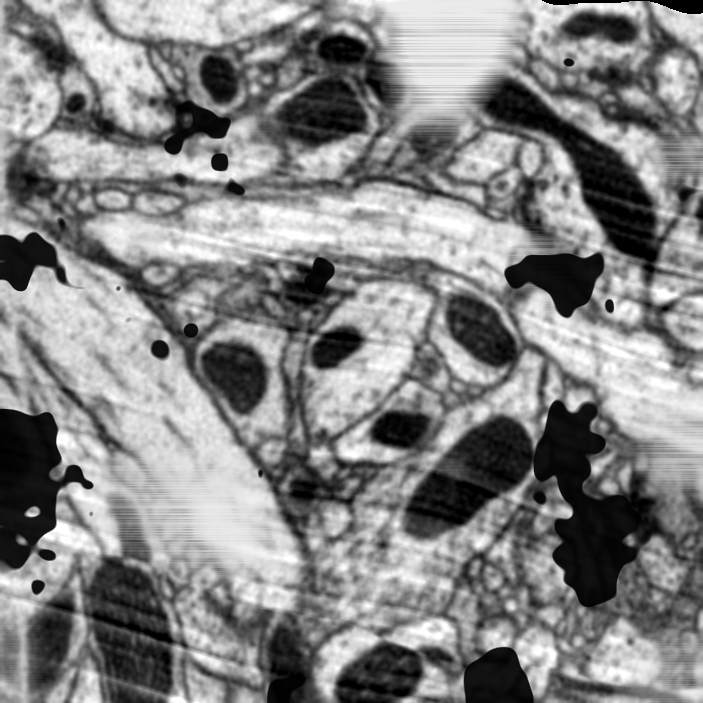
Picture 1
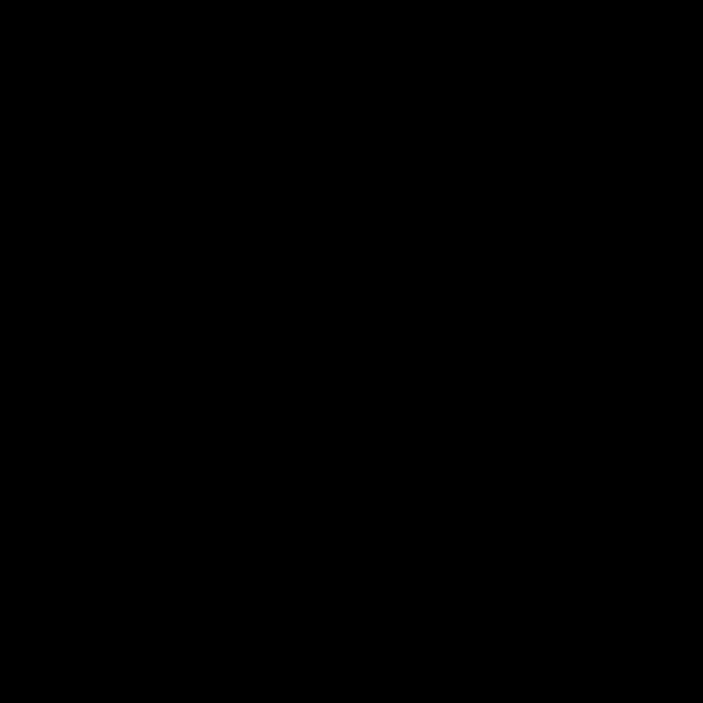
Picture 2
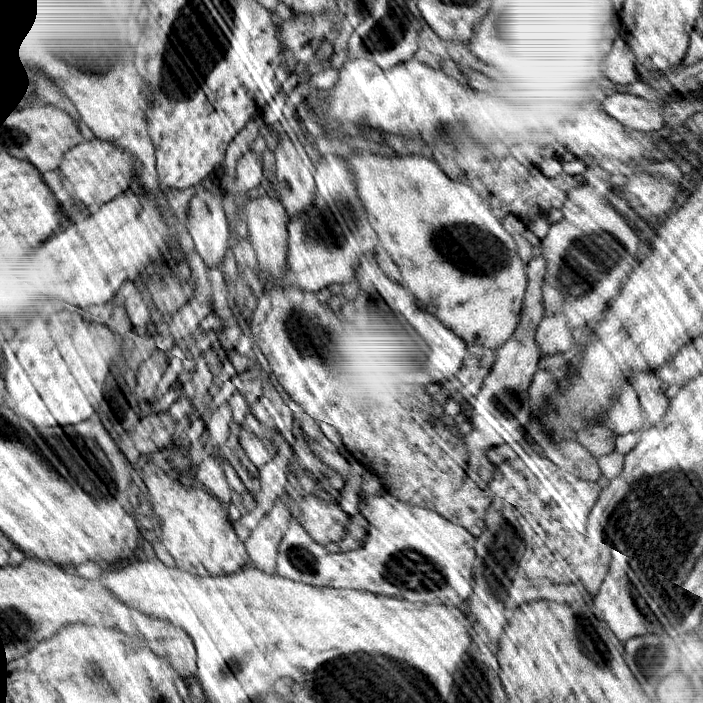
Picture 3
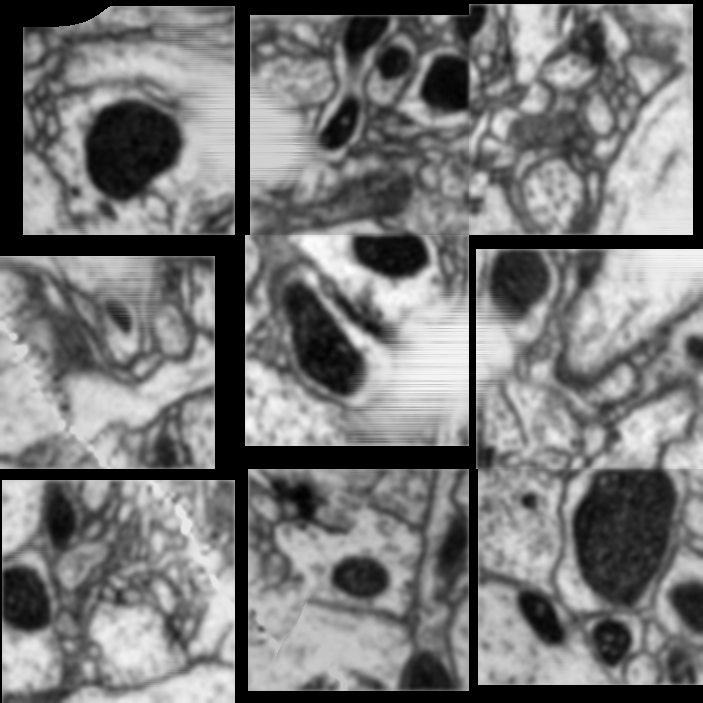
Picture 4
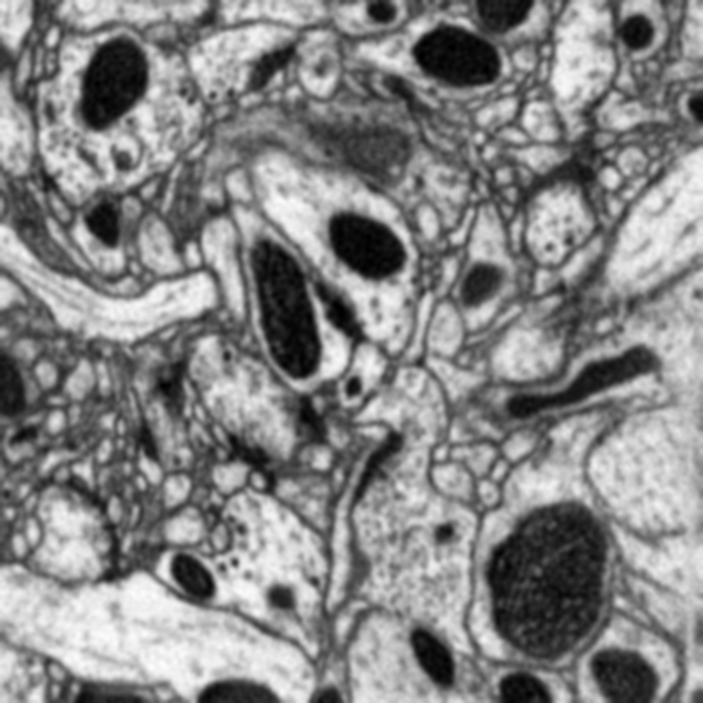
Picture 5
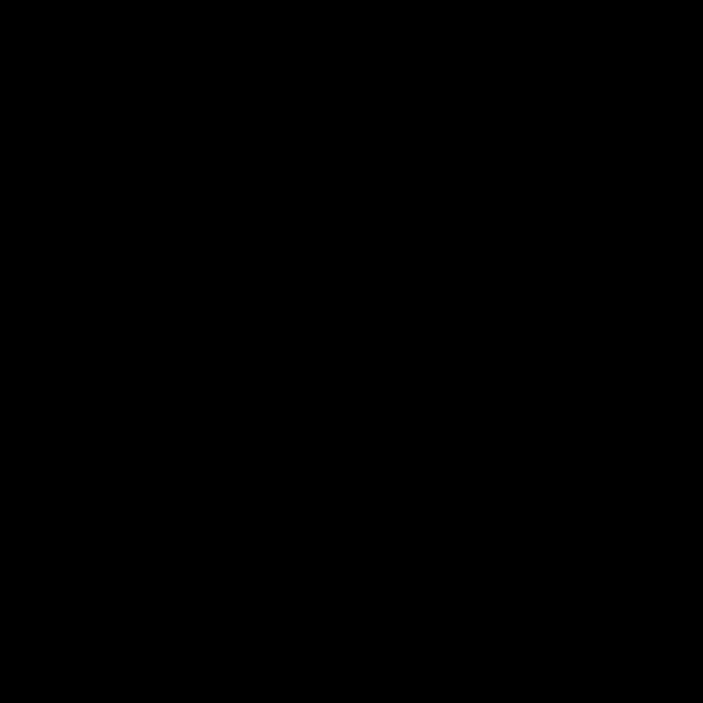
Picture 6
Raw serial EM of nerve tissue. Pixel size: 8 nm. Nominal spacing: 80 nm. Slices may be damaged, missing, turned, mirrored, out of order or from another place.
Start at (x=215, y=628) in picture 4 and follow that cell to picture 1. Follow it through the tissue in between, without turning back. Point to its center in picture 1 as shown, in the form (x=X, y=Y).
(x=540, y=676)

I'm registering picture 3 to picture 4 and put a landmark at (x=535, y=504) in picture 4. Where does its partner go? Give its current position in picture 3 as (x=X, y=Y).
(x=561, y=506)

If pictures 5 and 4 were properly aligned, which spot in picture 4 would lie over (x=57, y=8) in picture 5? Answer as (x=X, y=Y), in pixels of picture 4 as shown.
(x=45, y=77)

